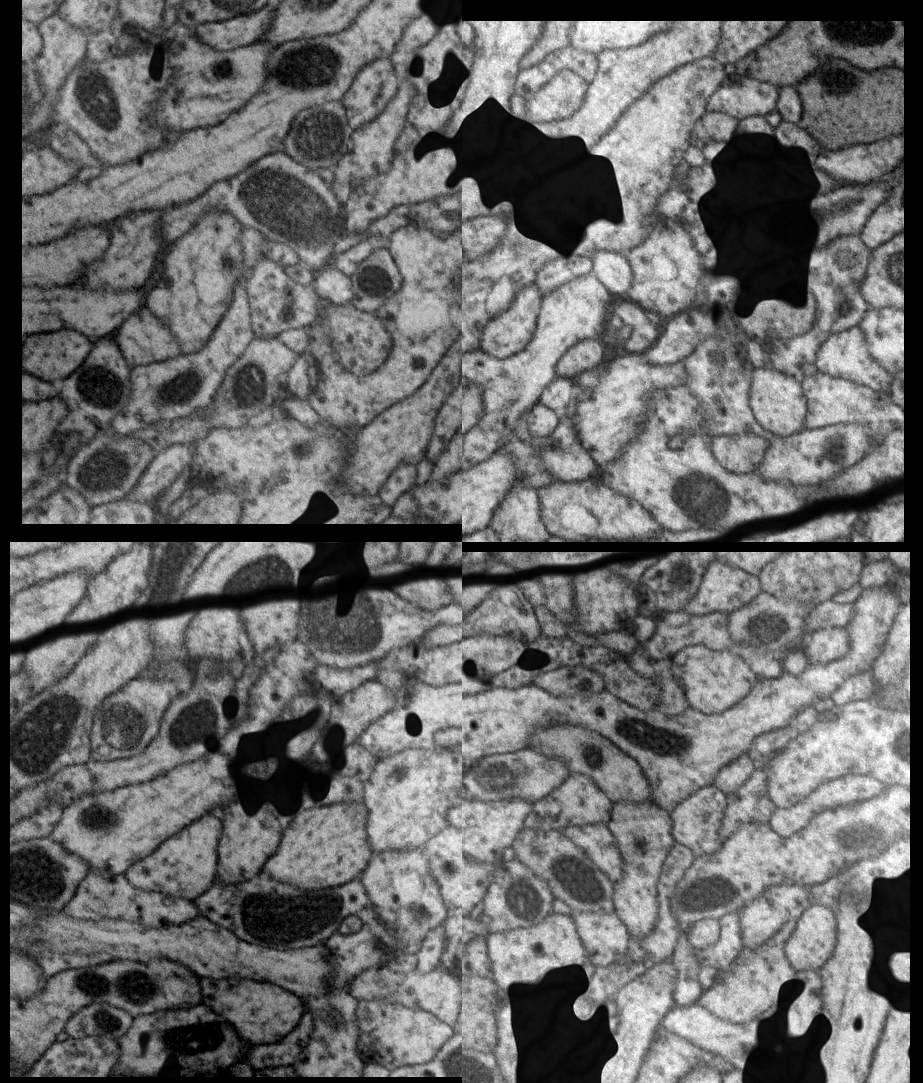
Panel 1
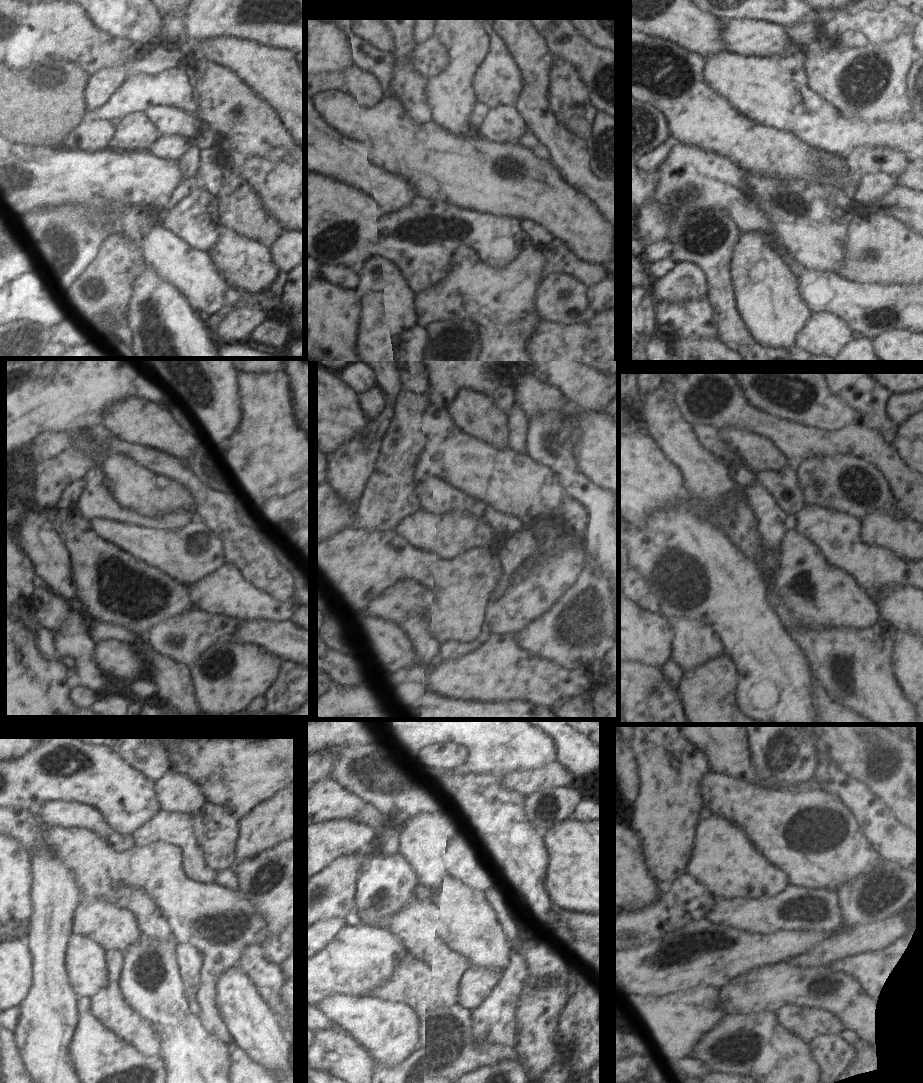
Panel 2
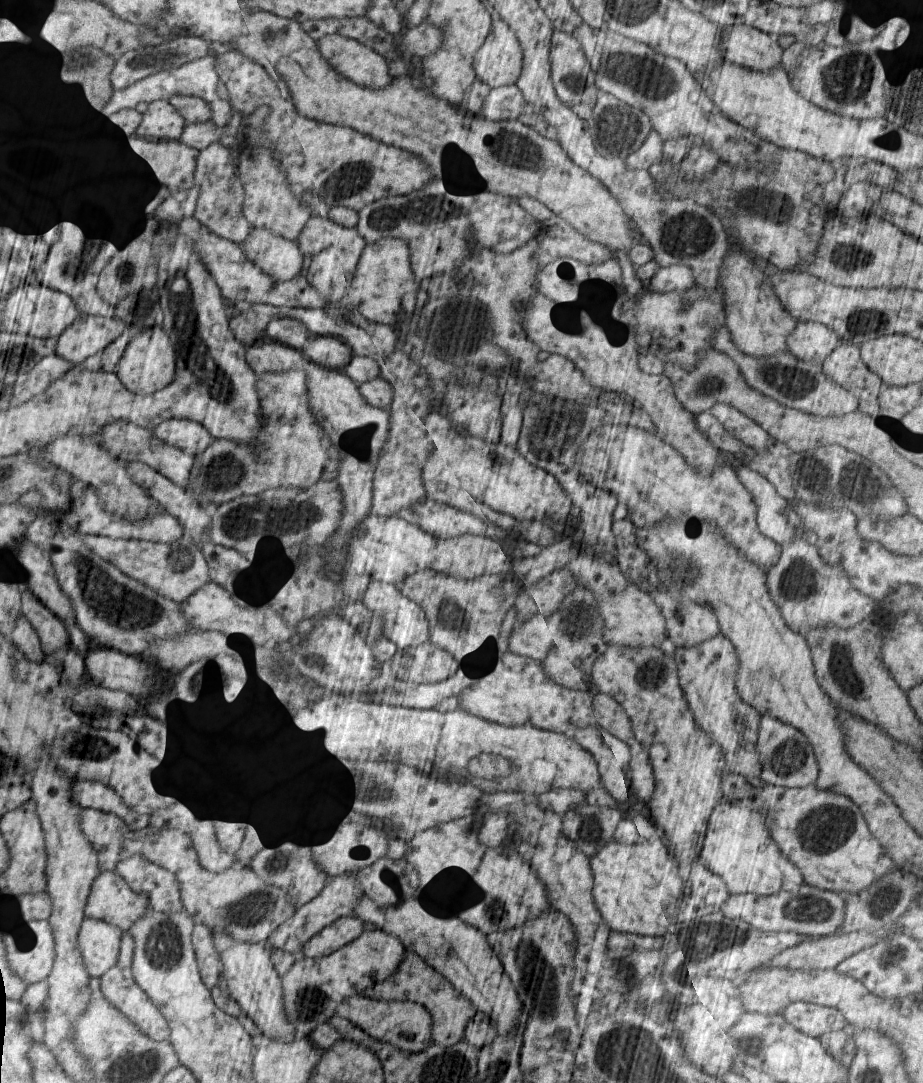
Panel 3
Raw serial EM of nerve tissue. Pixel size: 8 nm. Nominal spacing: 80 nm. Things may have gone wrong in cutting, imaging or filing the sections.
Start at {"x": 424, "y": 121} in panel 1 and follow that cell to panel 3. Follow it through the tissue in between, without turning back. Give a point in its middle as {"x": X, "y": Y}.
{"x": 506, "y": 103}

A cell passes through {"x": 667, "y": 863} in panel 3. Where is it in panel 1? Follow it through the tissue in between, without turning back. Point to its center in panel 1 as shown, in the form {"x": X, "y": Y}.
{"x": 326, "y": 847}

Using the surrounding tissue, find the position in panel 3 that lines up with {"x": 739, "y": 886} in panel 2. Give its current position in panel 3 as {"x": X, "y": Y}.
{"x": 750, "y": 881}

